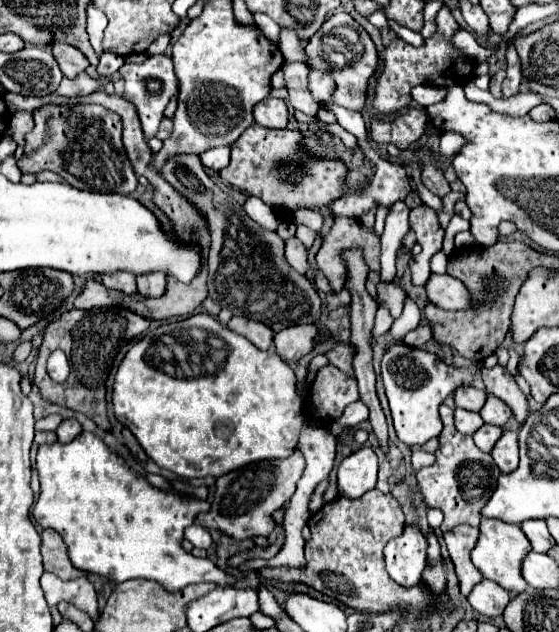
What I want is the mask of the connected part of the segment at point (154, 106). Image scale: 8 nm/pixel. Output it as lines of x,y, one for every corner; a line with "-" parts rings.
153,55
153,57
145,59
143,63
125,63
119,69
119,73
125,79
123,97
127,97
129,101
135,103
139,119
141,119
143,133
149,139
149,137
155,135
155,131
159,127
159,121
163,117
167,101
177,93
177,79
175,79
175,73
173,73
173,63
167,55

